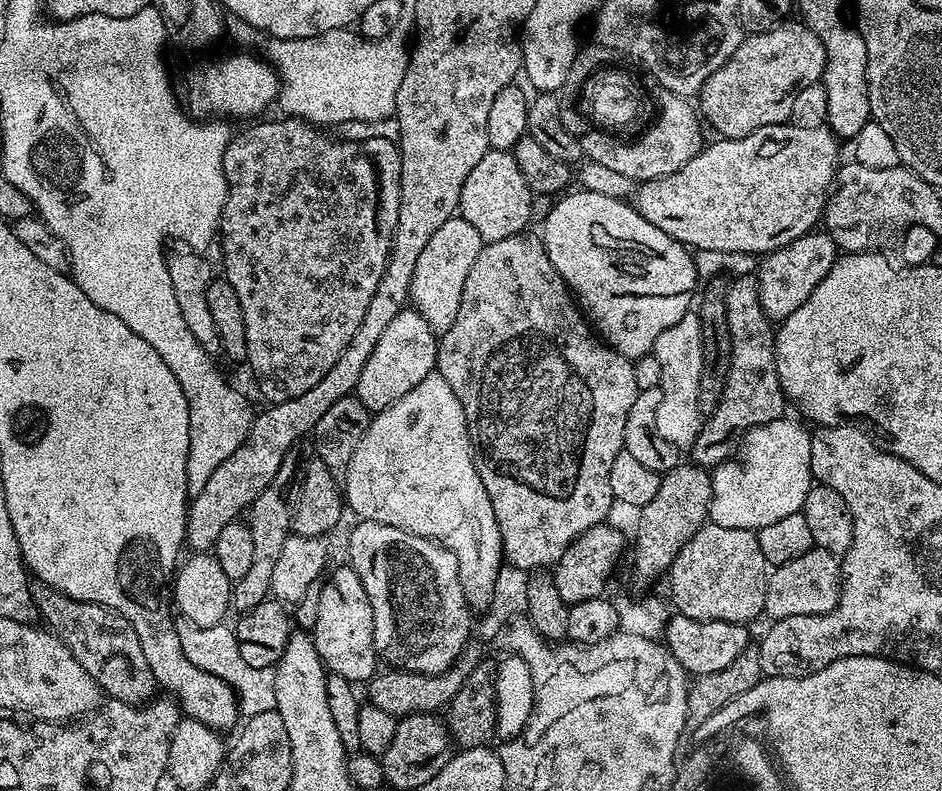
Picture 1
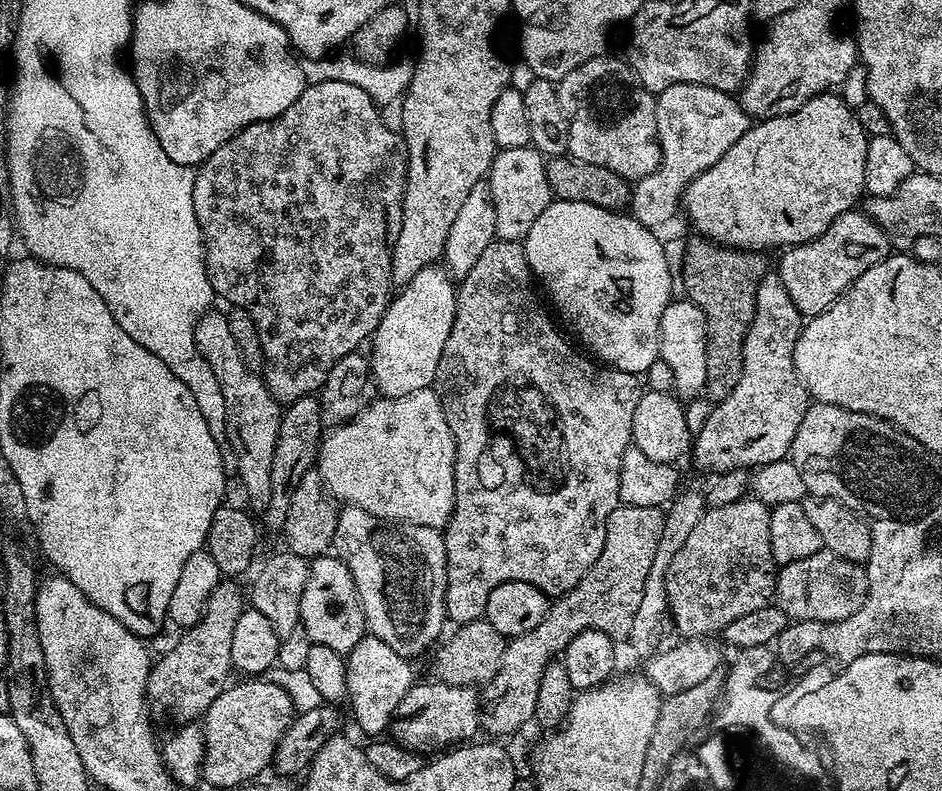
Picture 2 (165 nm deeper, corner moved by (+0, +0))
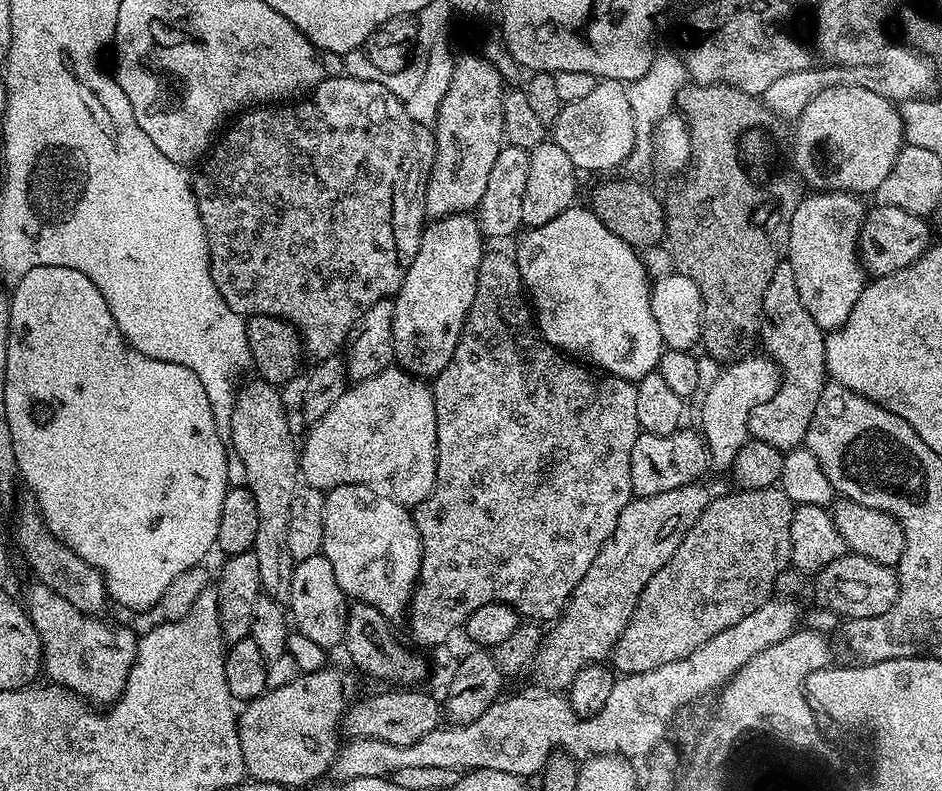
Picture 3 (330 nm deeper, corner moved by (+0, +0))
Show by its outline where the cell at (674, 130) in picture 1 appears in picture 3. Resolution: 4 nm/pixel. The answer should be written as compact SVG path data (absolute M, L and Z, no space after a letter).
M597 79L596 85L592 89L589 95L579 99L578 102L570 102L569 104L563 105L558 114L558 118L550 125L550 136L555 144L562 146L562 151L570 157L570 162L574 162L574 166L581 172L604 172L600 174L608 174L611 168L616 168L625 163L630 153L634 150L634 142L636 141L636 123L634 122L634 110L630 110L630 98L628 97L628 89L625 81L622 80L601 80Z

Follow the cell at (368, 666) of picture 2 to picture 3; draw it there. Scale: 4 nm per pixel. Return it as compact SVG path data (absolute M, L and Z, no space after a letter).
M353 603L348 609L348 625L346 626L346 649L348 656L368 676L376 680L389 680L392 686L416 686L428 672L428 664L419 656L419 651L411 647L403 648L392 637L393 625L374 606Z

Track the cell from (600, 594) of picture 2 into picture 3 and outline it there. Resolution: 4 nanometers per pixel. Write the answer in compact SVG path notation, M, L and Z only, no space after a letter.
M697 482L666 490L666 494L636 496L625 506L618 514L614 534L600 547L598 558L586 570L586 578L578 582L568 605L541 639L534 661L538 683L545 684L548 690L567 690L578 670L611 657L612 647L620 643L634 606L638 606L638 598L646 590L646 582L670 562L674 550L682 546L682 538L713 498L714 492L704 482Z

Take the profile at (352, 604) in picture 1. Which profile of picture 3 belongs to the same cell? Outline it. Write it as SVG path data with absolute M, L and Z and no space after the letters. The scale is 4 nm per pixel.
M323 554L295 561L294 578L290 578L290 598L287 607L290 609L290 620L295 631L306 634L306 638L318 642L318 646L333 650L332 648L338 647L339 644L341 647L345 643L350 600L338 586L338 578L334 578L334 570Z

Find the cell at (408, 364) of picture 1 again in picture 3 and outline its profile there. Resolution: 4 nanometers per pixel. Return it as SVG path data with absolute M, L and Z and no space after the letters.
M472 214L444 216L441 220L432 220L420 237L418 254L406 270L406 278L394 297L394 354L395 363L417 378L435 378L454 358L458 338L464 324L468 321L468 311L474 302L478 286L478 266L486 251L486 237L480 230L479 219Z

